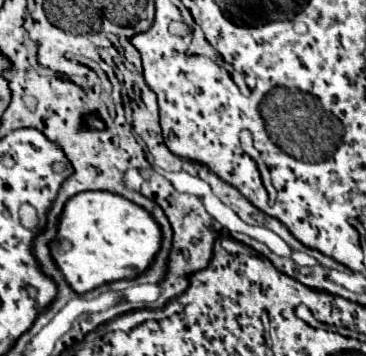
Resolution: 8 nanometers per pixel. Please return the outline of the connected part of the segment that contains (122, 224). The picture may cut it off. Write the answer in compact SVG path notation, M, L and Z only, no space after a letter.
M80 192L64 204L50 248L70 288L86 294L114 280L136 278L152 264L160 242L160 226L142 206L112 192Z

